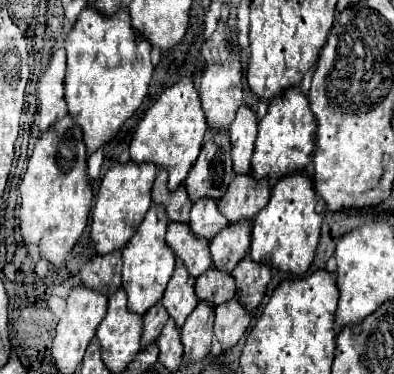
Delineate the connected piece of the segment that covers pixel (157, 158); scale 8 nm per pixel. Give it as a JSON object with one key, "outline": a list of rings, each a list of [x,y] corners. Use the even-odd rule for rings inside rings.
{"outline":[[[190,78],[164,88],[154,106],[140,120],[134,138],[130,142],[132,162],[152,162],[156,166],[168,168],[168,188],[176,190],[188,176],[188,170],[196,162],[204,136],[206,136],[206,116],[202,112],[202,100]]]}

